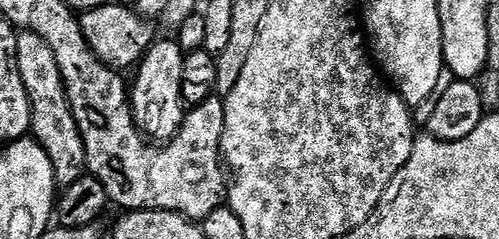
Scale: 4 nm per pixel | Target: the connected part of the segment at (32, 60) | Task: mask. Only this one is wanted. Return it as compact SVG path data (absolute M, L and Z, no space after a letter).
M25 31L17 35L16 57L18 74L22 74L22 86L26 86L32 107L31 135L40 143L42 150L46 150L57 185L61 189L68 188L86 174L86 150L78 122L68 104L62 70L58 70L58 58L54 58L54 50L50 50L50 46L46 46L38 34Z

